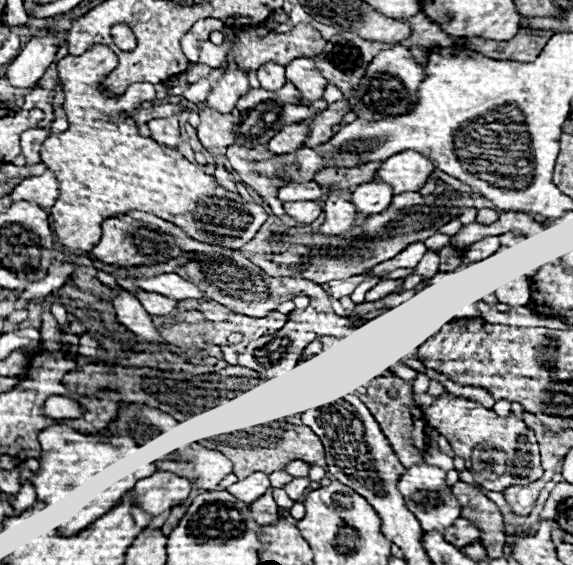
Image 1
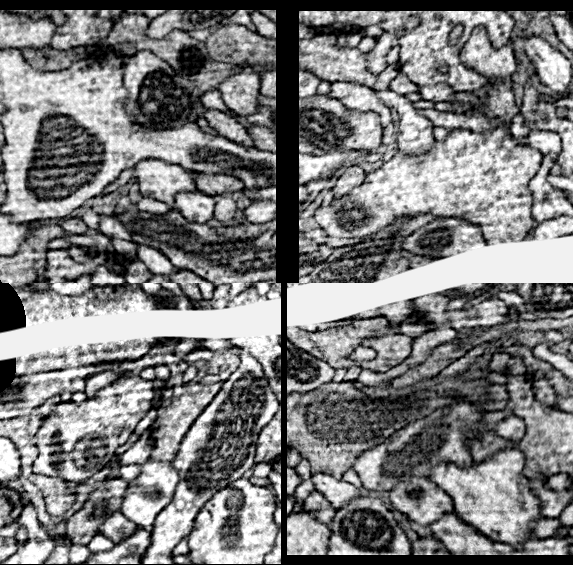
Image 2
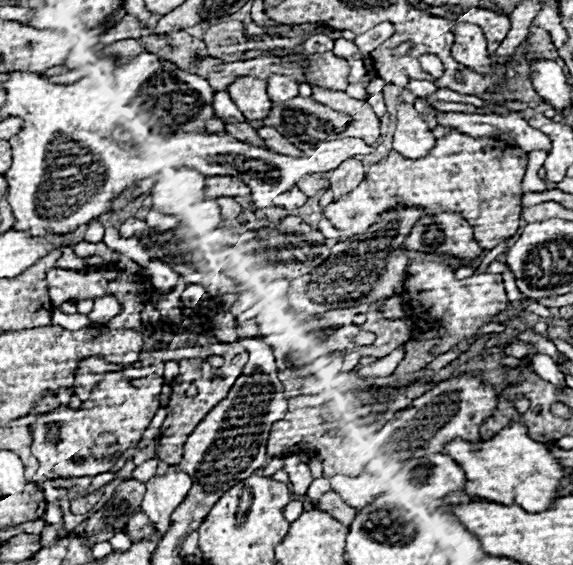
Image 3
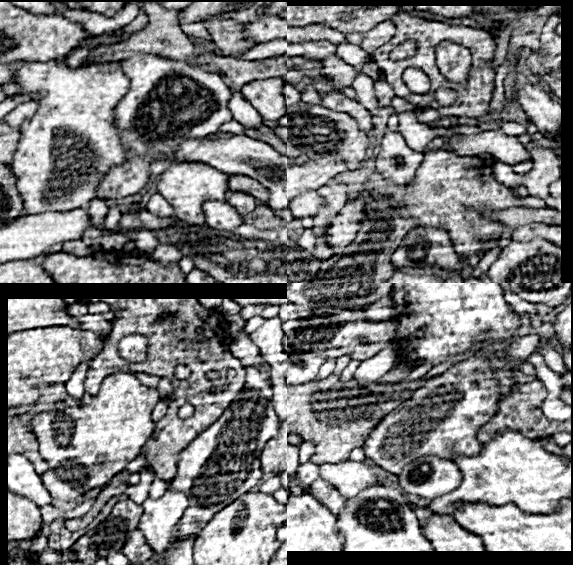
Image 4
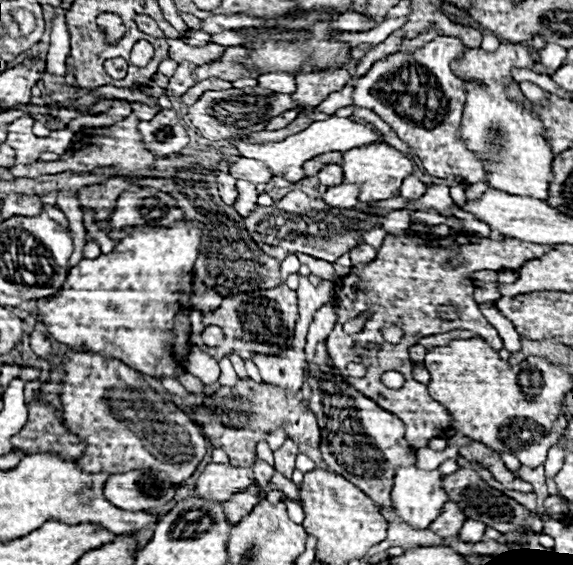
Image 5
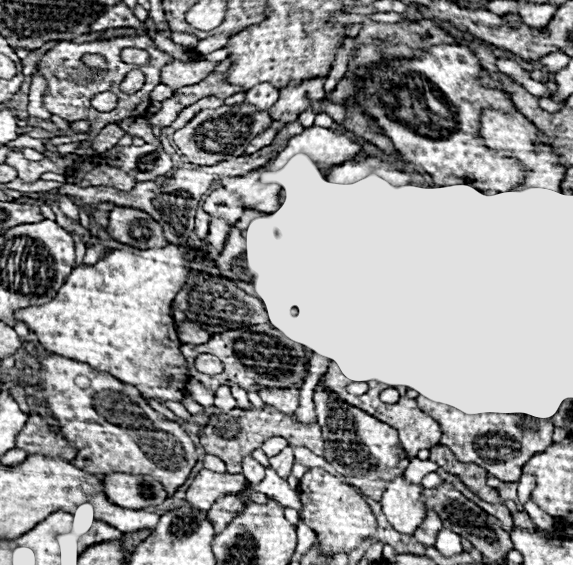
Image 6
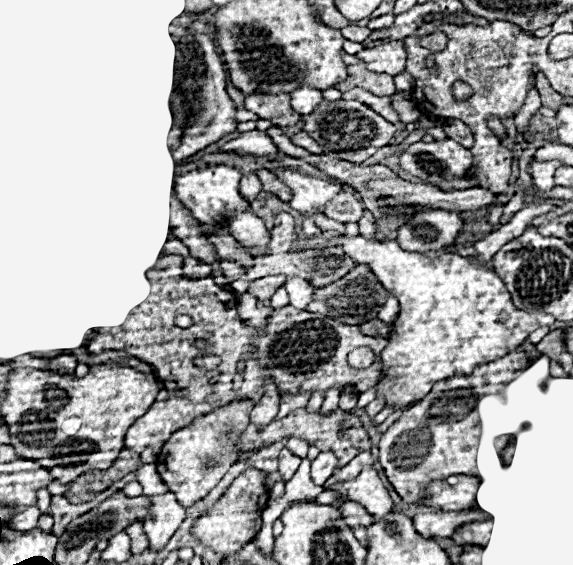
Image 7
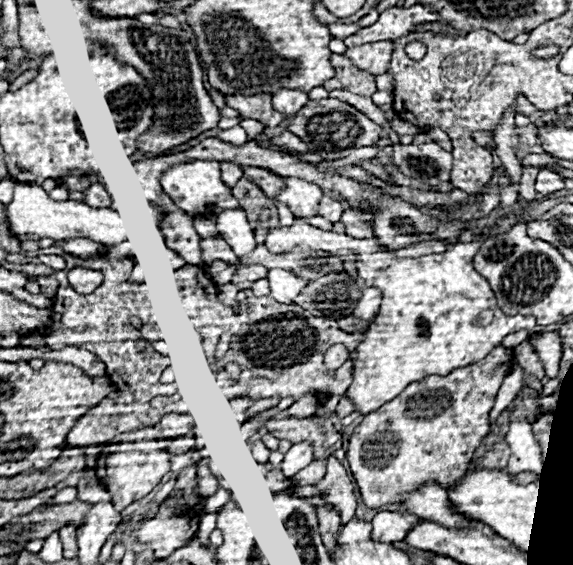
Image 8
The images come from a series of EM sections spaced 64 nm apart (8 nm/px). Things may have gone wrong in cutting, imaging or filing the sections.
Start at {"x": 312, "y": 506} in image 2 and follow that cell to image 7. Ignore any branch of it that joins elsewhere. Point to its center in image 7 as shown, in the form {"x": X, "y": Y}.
{"x": 355, "y": 516}

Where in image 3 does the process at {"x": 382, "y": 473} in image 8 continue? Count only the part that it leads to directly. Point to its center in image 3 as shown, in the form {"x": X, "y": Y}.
{"x": 456, "y": 408}

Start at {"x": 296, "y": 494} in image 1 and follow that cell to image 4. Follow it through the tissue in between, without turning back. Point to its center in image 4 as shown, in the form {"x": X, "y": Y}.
{"x": 287, "y": 457}

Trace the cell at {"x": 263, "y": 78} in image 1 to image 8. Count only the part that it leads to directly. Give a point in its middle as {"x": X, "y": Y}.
{"x": 286, "y": 101}

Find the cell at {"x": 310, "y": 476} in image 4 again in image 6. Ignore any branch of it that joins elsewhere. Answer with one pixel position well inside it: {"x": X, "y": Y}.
{"x": 255, "y": 472}

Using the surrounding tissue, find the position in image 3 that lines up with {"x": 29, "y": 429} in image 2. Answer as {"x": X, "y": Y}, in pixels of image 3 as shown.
{"x": 27, "y": 439}

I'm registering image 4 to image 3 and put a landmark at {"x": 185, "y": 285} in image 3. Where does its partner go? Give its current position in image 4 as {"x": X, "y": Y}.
{"x": 188, "y": 272}

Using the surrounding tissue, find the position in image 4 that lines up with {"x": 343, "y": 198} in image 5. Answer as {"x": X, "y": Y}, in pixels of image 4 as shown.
{"x": 226, "y": 222}

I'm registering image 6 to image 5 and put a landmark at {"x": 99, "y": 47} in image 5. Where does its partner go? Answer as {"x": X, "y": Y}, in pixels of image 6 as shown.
{"x": 85, "y": 86}

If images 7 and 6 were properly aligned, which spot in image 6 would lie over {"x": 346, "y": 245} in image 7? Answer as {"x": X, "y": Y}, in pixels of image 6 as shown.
{"x": 218, "y": 247}

